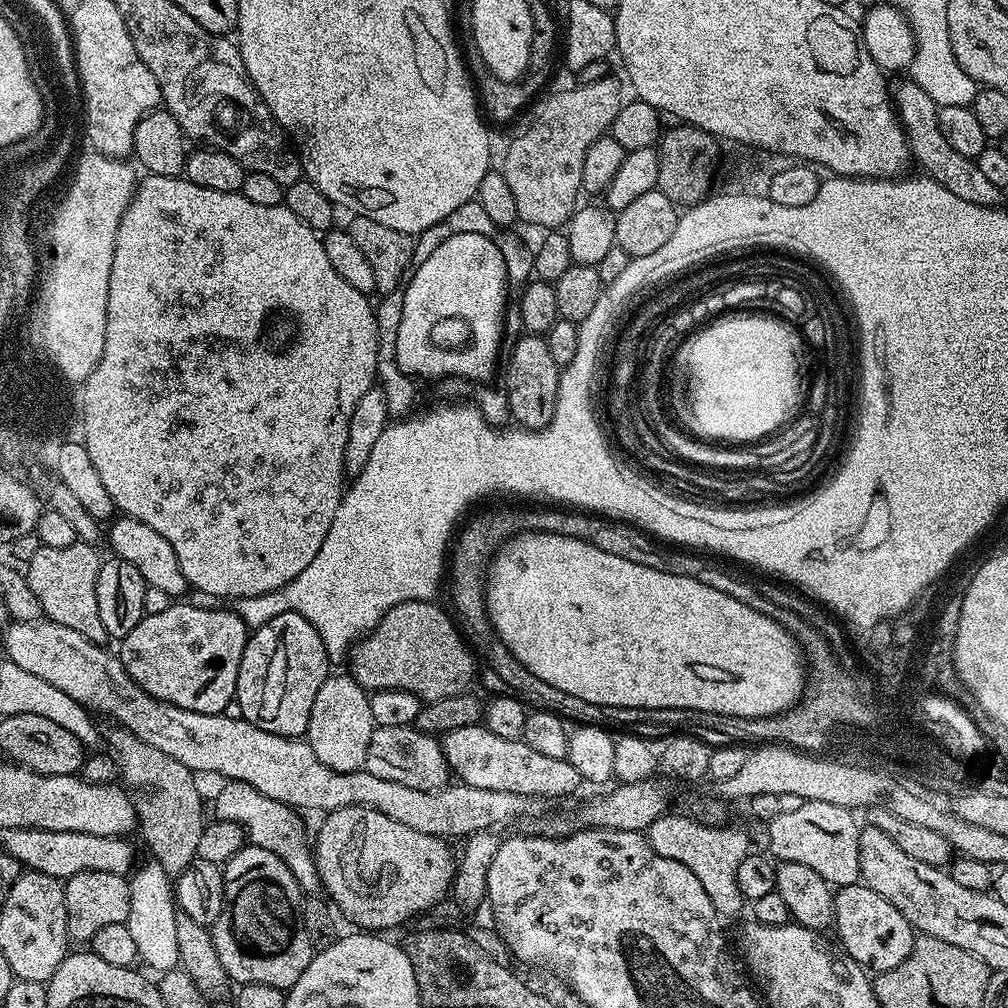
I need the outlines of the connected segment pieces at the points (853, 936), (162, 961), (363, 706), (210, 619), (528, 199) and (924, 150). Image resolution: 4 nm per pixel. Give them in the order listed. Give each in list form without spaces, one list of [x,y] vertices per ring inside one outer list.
[[[863,882],[847,884],[835,893],[835,898],[834,932],[840,935],[844,943],[843,951],[847,959],[856,961],[865,970],[877,973],[894,970],[894,966],[902,966],[902,962],[910,958],[918,936],[898,906],[890,906],[882,894],[870,890]]]
[[[149,862],[131,873],[130,883],[130,914],[126,921],[130,935],[138,945],[138,957],[145,960],[156,974],[163,974],[180,964],[178,950],[178,907],[174,895],[174,884],[166,874],[166,870],[155,862]]]
[[[330,674],[318,690],[308,723],[306,739],[314,754],[330,769],[340,773],[361,771],[374,728],[371,697],[367,689],[361,687],[351,675]]]
[[[172,602],[168,609],[144,619],[122,637],[118,655],[124,669],[132,675],[132,680],[142,686],[155,700],[178,706],[182,710],[194,710],[198,714],[227,713],[228,705],[236,699],[238,670],[242,666],[242,656],[248,646],[250,629],[235,610],[228,612],[223,606],[200,608],[191,602]]]
[[[612,78],[590,80],[577,85],[577,88],[554,93],[549,100],[537,99],[531,105],[532,117],[528,125],[509,142],[504,152],[502,171],[518,202],[518,217],[528,224],[537,224],[543,230],[559,229],[571,220],[578,204],[576,199],[582,196],[582,162],[586,159],[586,150],[590,150],[593,142],[611,129],[622,103],[620,88]]]
[[[905,80],[893,91],[893,101],[896,105],[897,115],[907,134],[908,147],[912,152],[915,163],[924,167],[923,171],[932,180],[945,186],[950,194],[957,195],[964,202],[971,202],[974,205],[997,207],[1004,196],[1003,189],[995,186],[994,182],[987,180],[979,170],[975,159],[962,155],[954,150],[946,138],[943,137],[941,128],[938,126],[939,105],[932,96],[924,92],[914,81]]]

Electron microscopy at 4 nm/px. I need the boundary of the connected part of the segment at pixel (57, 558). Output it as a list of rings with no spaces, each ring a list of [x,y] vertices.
[[[77,542],[74,546],[66,546],[66,550],[54,550],[41,546],[32,561],[26,564],[26,575],[30,582],[30,590],[42,602],[45,617],[62,626],[70,626],[70,630],[78,630],[90,642],[101,646],[109,643],[110,637],[106,626],[102,626],[102,618],[98,618],[98,574],[102,556],[91,544]]]

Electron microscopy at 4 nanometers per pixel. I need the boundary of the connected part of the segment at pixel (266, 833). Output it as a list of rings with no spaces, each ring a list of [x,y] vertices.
[[[241,780],[227,781],[222,786],[214,802],[215,819],[232,821],[241,825],[249,843],[260,849],[270,850],[271,853],[278,855],[278,858],[282,858],[286,862],[287,868],[294,874],[302,892],[319,893],[322,888],[320,875],[310,845],[310,838],[306,836],[303,815],[297,809],[268,798],[254,790],[249,783]]]

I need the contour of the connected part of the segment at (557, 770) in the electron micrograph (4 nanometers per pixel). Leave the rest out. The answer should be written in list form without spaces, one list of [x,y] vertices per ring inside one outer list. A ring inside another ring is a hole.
[[[483,723],[461,726],[458,730],[443,733],[442,743],[449,769],[455,775],[456,772],[460,775],[457,776],[459,783],[478,786],[478,790],[502,790],[510,794],[541,798],[540,796],[568,796],[579,784],[582,784],[578,770],[574,770],[574,766],[568,760],[562,758],[552,760],[546,754],[538,754],[538,750],[525,744],[523,739],[498,738],[498,734],[494,734]]]

